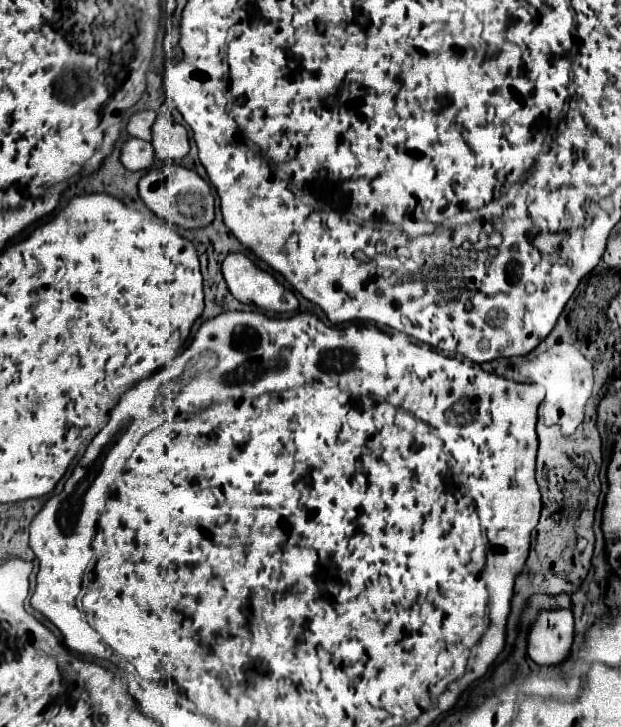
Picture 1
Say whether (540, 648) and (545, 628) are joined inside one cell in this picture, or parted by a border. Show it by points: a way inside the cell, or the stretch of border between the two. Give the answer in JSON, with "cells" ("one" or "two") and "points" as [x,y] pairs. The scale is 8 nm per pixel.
{"cells":"one","points":[[542,638]]}

